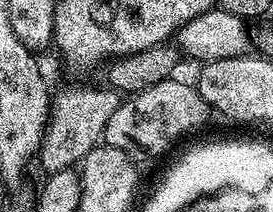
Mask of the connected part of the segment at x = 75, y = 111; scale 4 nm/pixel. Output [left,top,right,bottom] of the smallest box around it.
[38,86,122,176]

